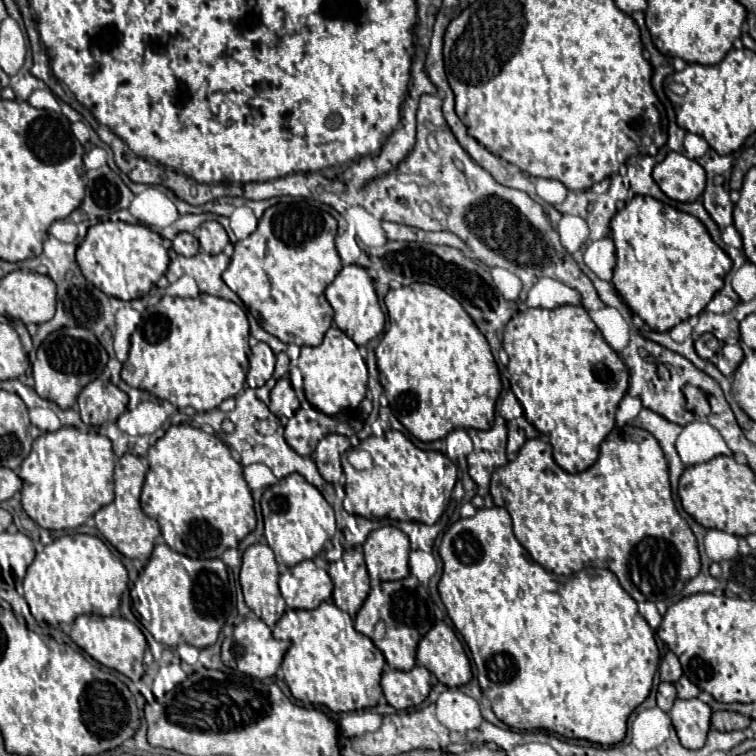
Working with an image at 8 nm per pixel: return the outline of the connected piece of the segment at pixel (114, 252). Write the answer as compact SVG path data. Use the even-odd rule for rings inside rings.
M102 221L88 229L84 243L76 251L76 261L82 275L108 297L132 301L148 295L156 281L166 273L170 257L162 245L162 237L152 229L140 223Z

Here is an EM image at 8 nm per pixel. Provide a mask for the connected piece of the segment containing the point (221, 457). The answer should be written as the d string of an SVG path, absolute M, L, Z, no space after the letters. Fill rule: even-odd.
M170 425L164 437L160 437L148 451L148 473L142 487L142 511L156 519L162 531L164 541L174 551L188 555L192 559L216 559L230 547L238 547L238 543L254 531L256 527L256 511L252 493L244 481L242 465L234 461L230 449L216 437L208 435L192 425Z

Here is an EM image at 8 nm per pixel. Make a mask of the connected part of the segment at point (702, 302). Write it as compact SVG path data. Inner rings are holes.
M636 195L622 211L614 215L610 227L616 245L612 283L632 313L640 315L654 331L670 331L674 325L700 315L712 297L724 287L724 277L732 269L732 259L712 241L708 229L694 215L660 203L658 199Z

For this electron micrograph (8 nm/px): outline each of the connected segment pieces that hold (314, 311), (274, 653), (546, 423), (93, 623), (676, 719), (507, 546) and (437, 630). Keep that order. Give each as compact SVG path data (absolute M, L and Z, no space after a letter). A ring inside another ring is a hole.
M294 199L268 207L258 229L234 245L234 255L222 279L242 299L258 325L282 343L316 347L332 325L334 309L326 301L324 289L342 269L334 247L336 229L336 219L316 201Z
M248 617L244 623L236 625L232 637L228 637L224 641L224 645L222 645L222 661L230 669L238 669L240 673L246 673L246 675L256 677L256 679L266 679L266 677L276 675L288 647L290 647L288 641L274 639L270 627L262 619L258 619L258 617L250 619Z
M562 305L556 309L524 309L516 313L502 337L502 347L510 357L510 387L518 397L524 417L550 439L556 463L568 473L580 473L598 459L600 443L616 425L616 409L628 391L628 367L606 343L600 329L584 307Z
M80 615L74 625L72 625L72 633L70 633L72 641L76 645L80 645L92 659L96 659L98 663L116 669L118 673L126 675L132 681L140 681L144 675L144 651L146 651L146 637L142 635L142 631L130 623L124 617L100 617L100 615Z
M676 699L670 709L672 725L686 749L700 749L706 743L712 709L700 699Z
M482 507L476 511L474 517L456 521L444 533L442 543L438 547L438 553L440 553L442 563L444 563L444 573L442 573L442 579L438 583L442 603L446 605L446 611L452 619L452 623L462 633L462 637L464 637L470 653L472 653L472 659L474 659L476 669L478 669L480 689L486 695L486 699L490 701L496 717L500 721L504 721L508 727L522 729L522 731L544 729L544 731L564 735L568 739L586 739L590 743L600 743L600 745L620 743L626 735L628 715L648 697L648 693L652 689L652 679L654 679L654 673L658 671L660 655L658 655L658 647L656 647L656 639L654 639L652 629L648 627L646 619L638 613L636 601L620 587L616 575L612 575L612 571L608 571L608 569L598 569L598 567L586 567L586 569L582 569L570 577L548 573L528 555L528 551L514 537L512 519L510 519L508 511L502 507L490 507L490 509Z
M438 621L420 641L416 665L424 665L446 687L460 687L472 679L470 661L456 633Z

